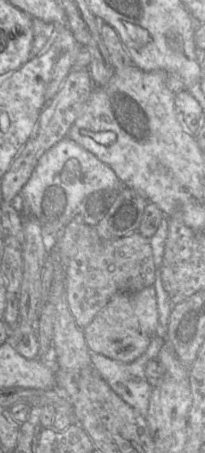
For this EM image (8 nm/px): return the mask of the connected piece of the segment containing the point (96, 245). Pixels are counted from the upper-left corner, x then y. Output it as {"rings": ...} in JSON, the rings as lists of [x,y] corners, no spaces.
{"rings":[[[83,224],[67,271],[65,291],[69,310],[80,329],[84,329],[117,292],[138,292],[153,286],[155,267],[150,239],[139,232],[110,240],[101,239],[95,227]]]}

